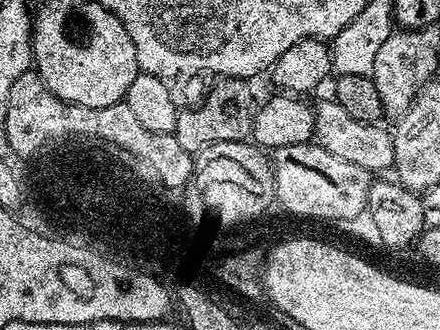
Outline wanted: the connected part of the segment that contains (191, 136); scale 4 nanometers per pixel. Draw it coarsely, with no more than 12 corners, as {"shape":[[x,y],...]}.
{"shape":[[221,78],[190,110],[178,109],[185,150],[244,142],[255,101],[244,78]]}

